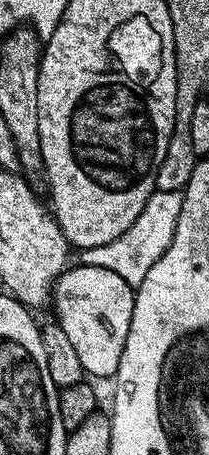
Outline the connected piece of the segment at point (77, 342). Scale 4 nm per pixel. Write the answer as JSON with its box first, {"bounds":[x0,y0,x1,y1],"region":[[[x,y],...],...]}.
{"bounds":[51,263,134,377],"region":[[[78,263],[77,268],[73,267],[66,267],[53,285],[51,308],[57,311],[55,322],[63,334],[67,334],[86,377],[116,377],[123,358],[123,346],[131,330],[134,285],[123,282],[123,278],[111,270],[103,270],[103,266]]]}

